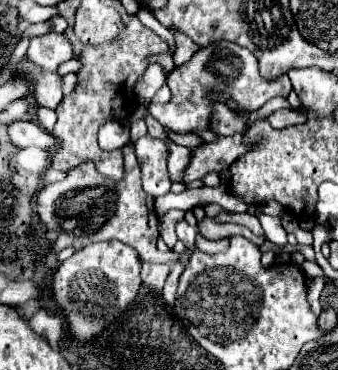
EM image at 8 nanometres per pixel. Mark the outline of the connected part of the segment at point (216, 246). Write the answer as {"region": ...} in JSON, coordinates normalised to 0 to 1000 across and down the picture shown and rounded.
{"region":[[[592,635],[580,638],[580,670],[607,684],[636,686],[663,681],[672,676],[675,665],[678,649],[672,643],[660,643],[657,649],[645,651],[621,651],[609,649]]]}

